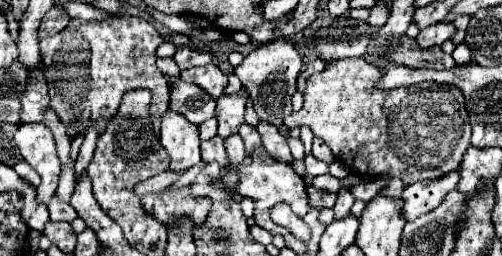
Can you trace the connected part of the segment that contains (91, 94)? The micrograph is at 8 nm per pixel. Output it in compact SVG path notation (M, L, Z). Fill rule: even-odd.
M135 16L111 18L111 22L79 22L69 20L67 28L53 38L41 40L41 58L45 64L45 80L49 86L51 110L59 122L75 122L77 136L87 134L93 126L99 134L107 128L107 122L119 112L123 94L129 90L145 88L151 92L149 116L153 134L159 138L161 116L169 110L169 80L155 66L157 48L167 38L159 28L147 20ZM99 116L99 120L95 120Z

